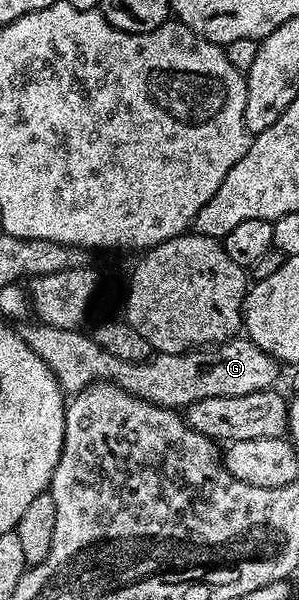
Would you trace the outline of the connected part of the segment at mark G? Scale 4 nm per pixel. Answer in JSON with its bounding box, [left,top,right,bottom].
[21,324,280,408]

